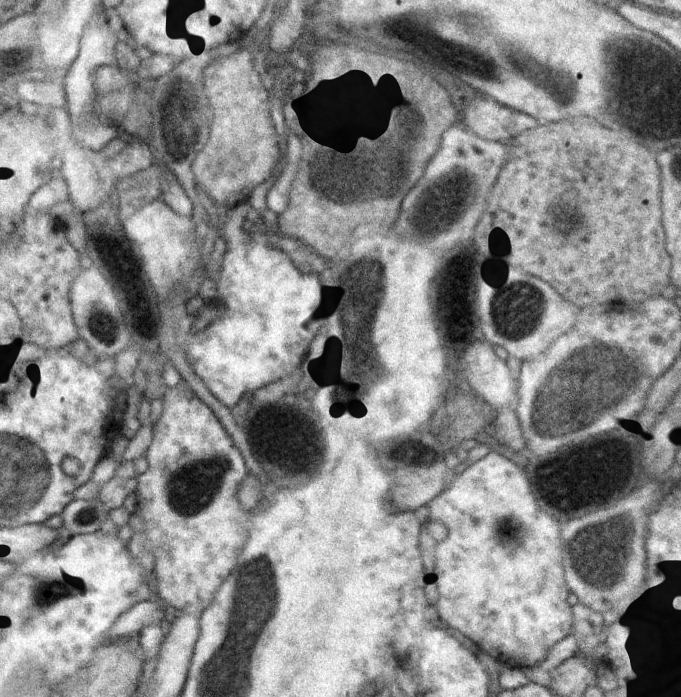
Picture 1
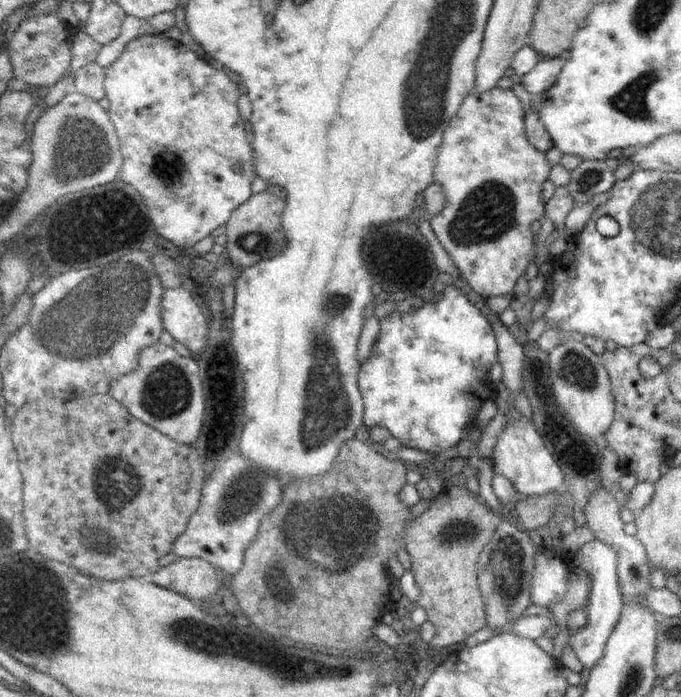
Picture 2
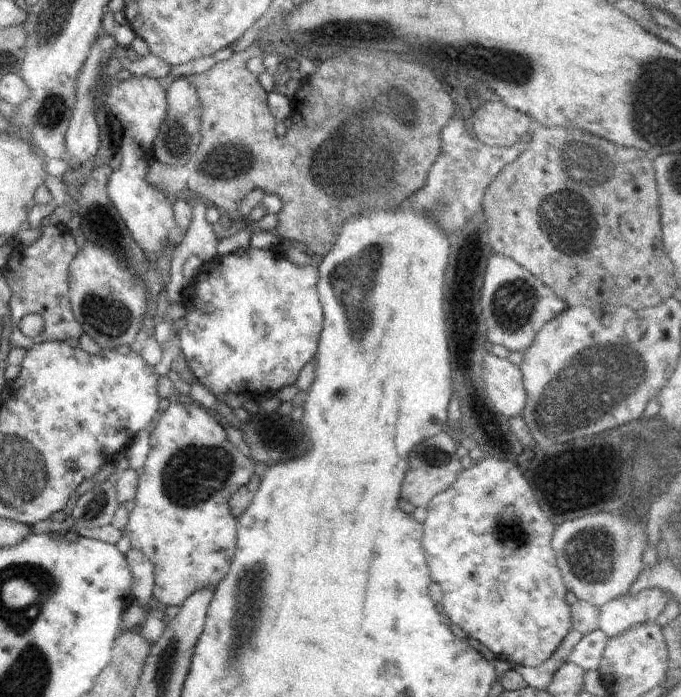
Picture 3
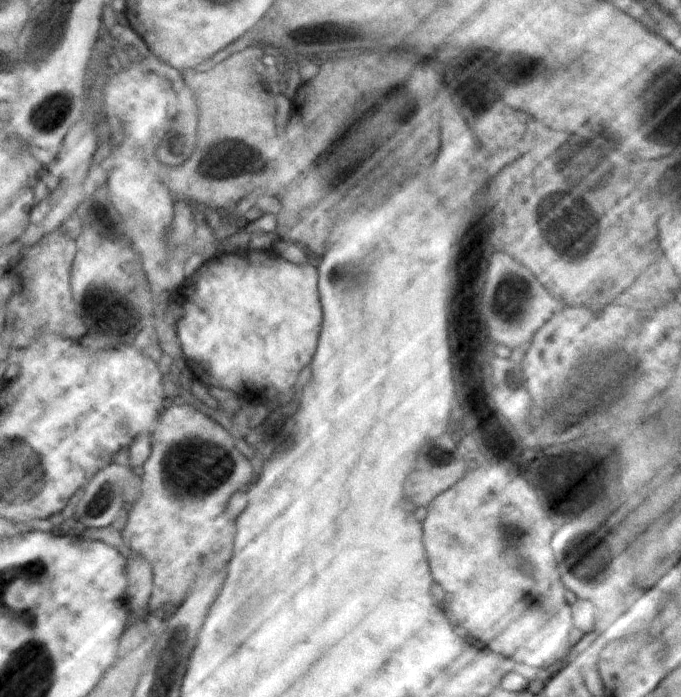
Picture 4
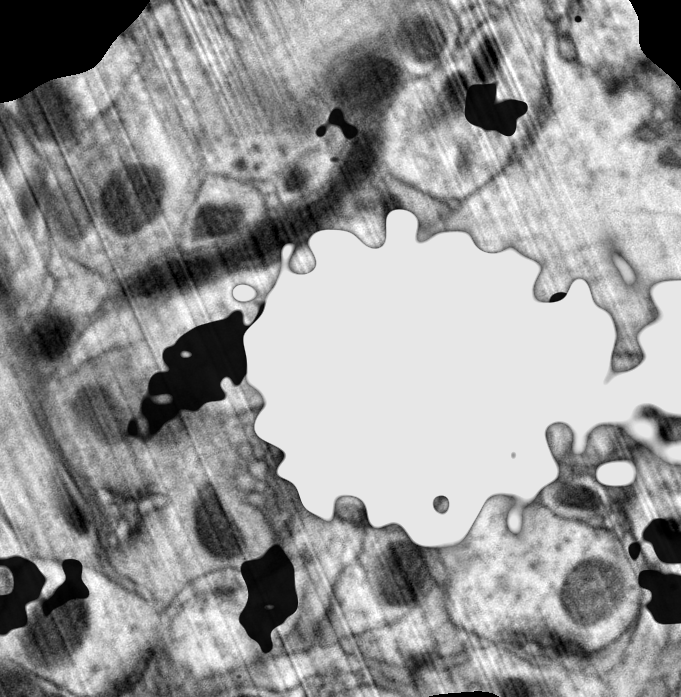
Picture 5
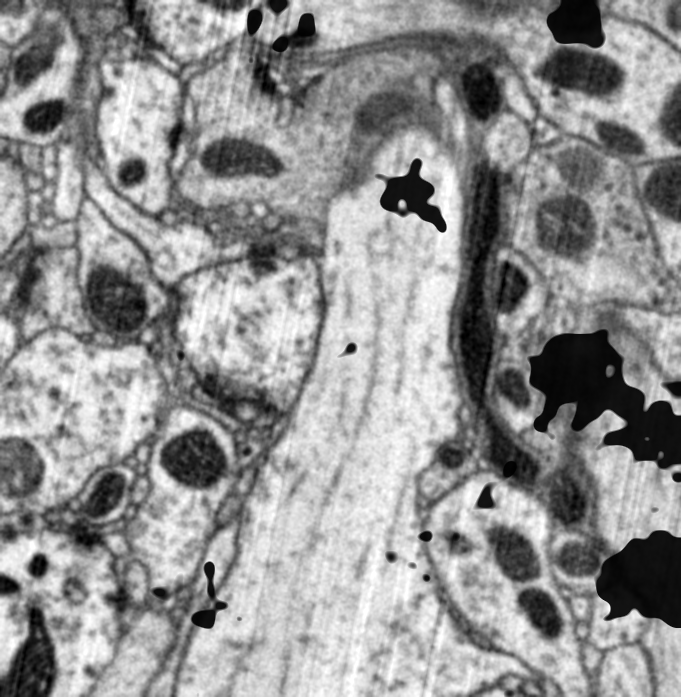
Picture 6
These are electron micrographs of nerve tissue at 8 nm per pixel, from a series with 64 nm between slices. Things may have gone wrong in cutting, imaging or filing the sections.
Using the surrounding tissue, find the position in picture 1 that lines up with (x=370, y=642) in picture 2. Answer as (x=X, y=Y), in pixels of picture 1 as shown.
(x=316, y=55)

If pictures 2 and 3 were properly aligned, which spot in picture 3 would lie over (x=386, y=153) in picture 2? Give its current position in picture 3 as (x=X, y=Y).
(x=291, y=543)

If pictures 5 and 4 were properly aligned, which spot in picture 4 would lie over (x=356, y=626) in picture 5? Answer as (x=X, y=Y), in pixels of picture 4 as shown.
(x=84, y=242)

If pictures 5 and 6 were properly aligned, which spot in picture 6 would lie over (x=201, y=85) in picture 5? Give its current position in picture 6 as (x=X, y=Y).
(x=638, y=337)

